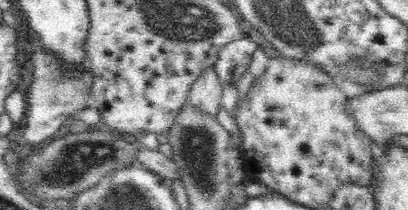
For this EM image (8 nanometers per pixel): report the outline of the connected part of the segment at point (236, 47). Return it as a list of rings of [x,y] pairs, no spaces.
[[[256,35],[244,36],[236,41],[227,43],[219,53],[218,59],[214,64],[216,72],[220,74],[220,79],[238,80],[249,68],[251,55],[257,48],[259,41]]]

